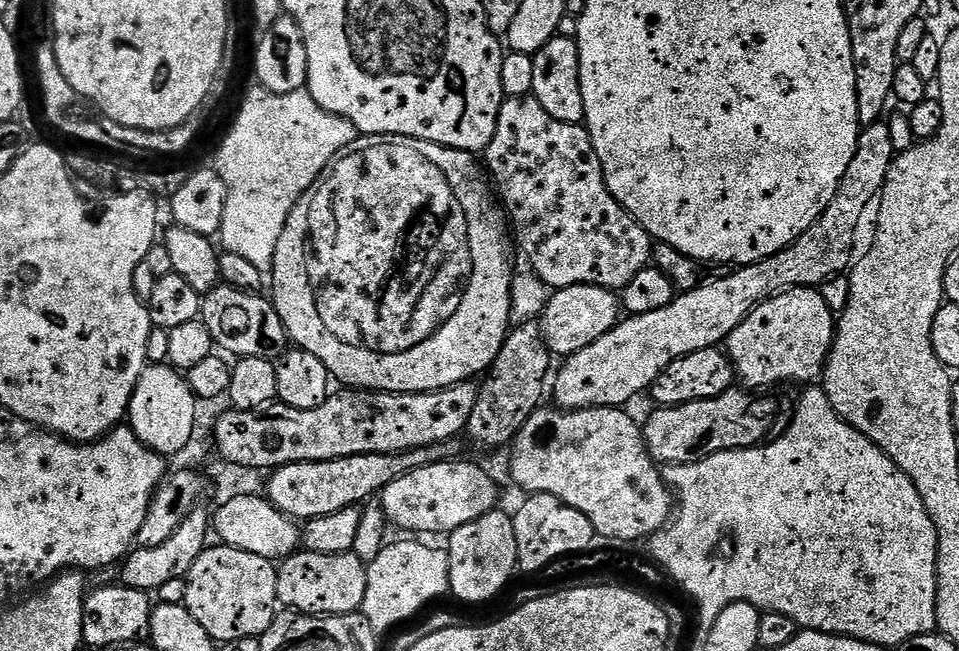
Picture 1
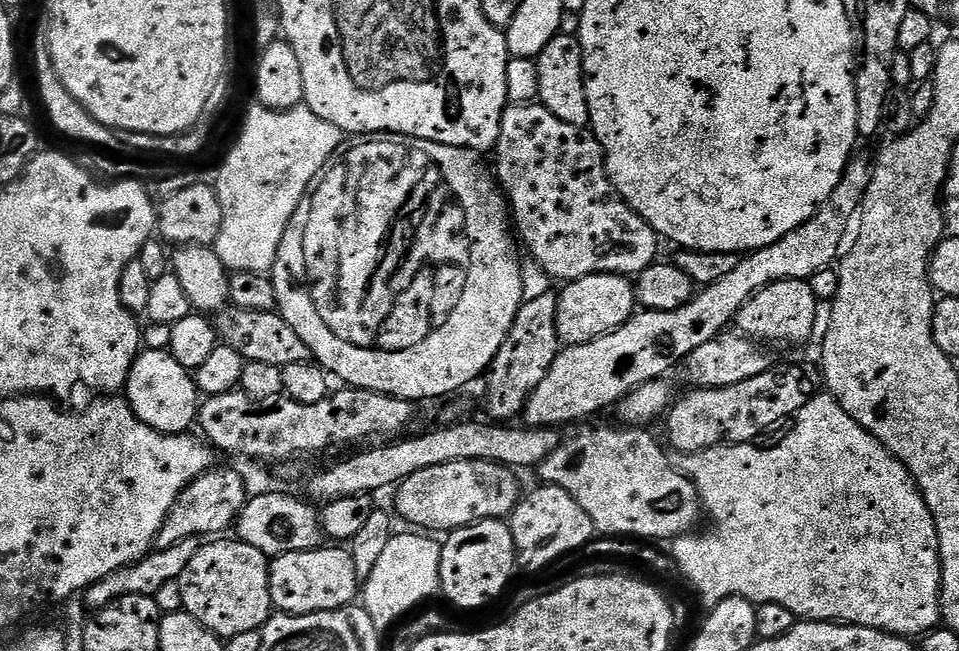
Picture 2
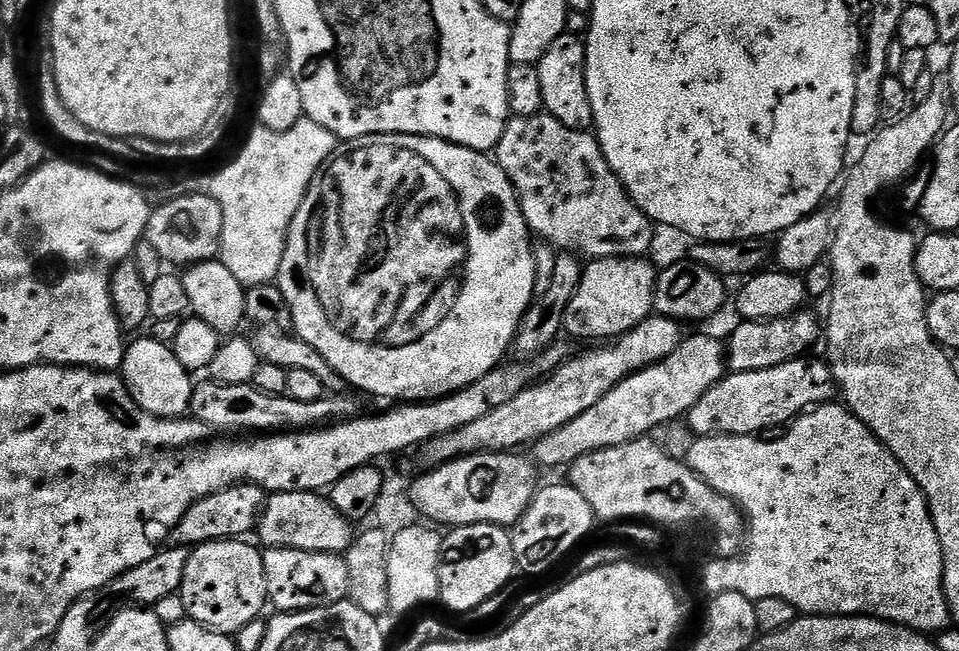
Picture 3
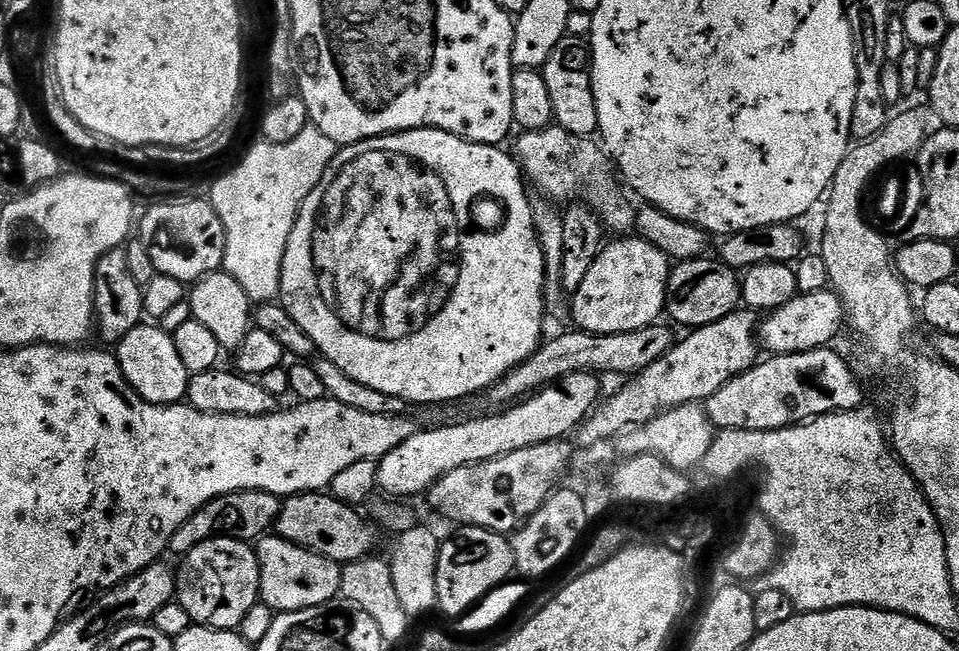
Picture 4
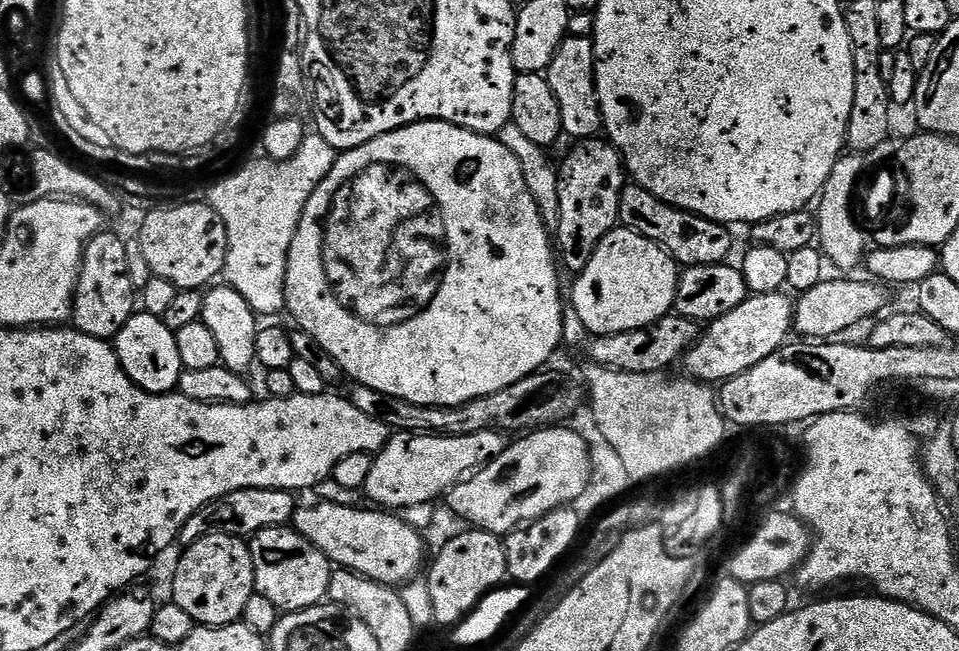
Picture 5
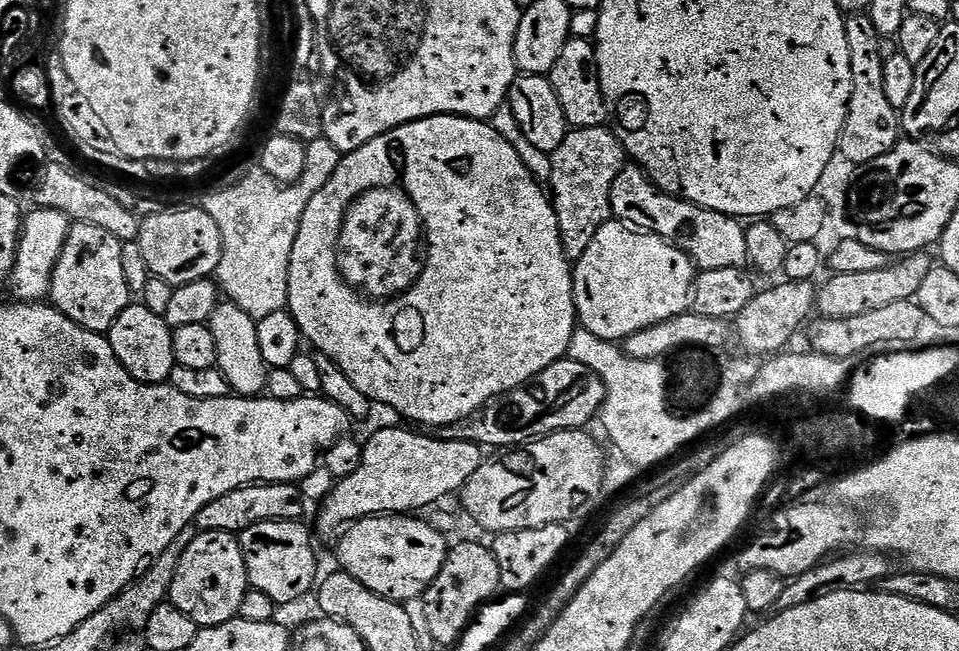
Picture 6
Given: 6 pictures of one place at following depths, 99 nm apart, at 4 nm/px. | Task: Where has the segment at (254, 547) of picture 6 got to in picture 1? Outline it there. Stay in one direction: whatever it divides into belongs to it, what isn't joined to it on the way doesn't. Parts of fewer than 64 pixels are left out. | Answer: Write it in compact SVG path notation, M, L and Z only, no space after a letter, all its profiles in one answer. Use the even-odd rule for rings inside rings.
M297 550L279 561L276 570L277 601L285 609L306 616L345 616L361 611L366 598L368 569L354 553L318 554Z

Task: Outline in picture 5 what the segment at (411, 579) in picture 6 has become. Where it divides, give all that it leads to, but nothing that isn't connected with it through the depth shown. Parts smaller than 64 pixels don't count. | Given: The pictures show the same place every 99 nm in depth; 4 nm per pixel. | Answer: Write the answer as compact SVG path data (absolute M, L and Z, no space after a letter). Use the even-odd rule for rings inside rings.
M321 502L313 503L313 508L297 507L294 527L302 538L310 541L336 568L349 568L351 572L362 574L379 584L403 586L415 577L415 572L424 562L424 539L412 525L407 524L399 515L388 510L373 510L371 507L338 506Z

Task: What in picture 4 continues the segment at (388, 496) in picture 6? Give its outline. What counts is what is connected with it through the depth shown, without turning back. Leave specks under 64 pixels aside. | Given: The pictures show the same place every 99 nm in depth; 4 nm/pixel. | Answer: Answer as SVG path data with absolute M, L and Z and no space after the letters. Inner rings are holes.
M575 372L503 410L496 410L500 412L494 413L493 416L480 416L477 420L464 420L461 424L448 424L445 428L428 428L425 432L424 429L418 430L410 438L406 438L402 446L394 446L390 454L379 460L379 487L385 488L383 491L392 498L408 498L404 496L416 496L419 492L421 495L427 493L439 476L446 475L450 470L496 460L499 456L514 454L514 450L526 450L526 446L545 444L551 440L563 441L567 432L568 435L575 433L580 424L588 419L592 409L601 399L600 380L599 375L590 372Z

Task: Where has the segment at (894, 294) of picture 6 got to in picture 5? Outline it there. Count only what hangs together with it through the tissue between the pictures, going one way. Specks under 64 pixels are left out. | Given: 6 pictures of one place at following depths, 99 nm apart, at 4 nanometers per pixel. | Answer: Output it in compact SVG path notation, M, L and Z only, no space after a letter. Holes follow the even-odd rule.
M825 278L825 279L821 280L821 282L818 286L814 286L814 290L810 290L809 292L799 293L798 299L795 301L795 304L794 304L794 328L795 328L795 331L797 333L800 331L801 334L804 335L801 337L811 338L813 341L816 341L816 342L828 342L828 341L831 341L833 338L843 337L843 336L840 336L843 334L843 332L850 331L851 328L855 326L855 324L860 324L863 322L863 320L869 319L868 321L871 321L873 318L879 317L881 315L881 313L883 313L885 311L885 309L883 310L883 308L886 307L888 304L889 289L887 287L885 287L885 285L883 285L879 282L873 282L871 279L868 279L868 278L863 278L863 279L864 280L831 280L831 278Z

